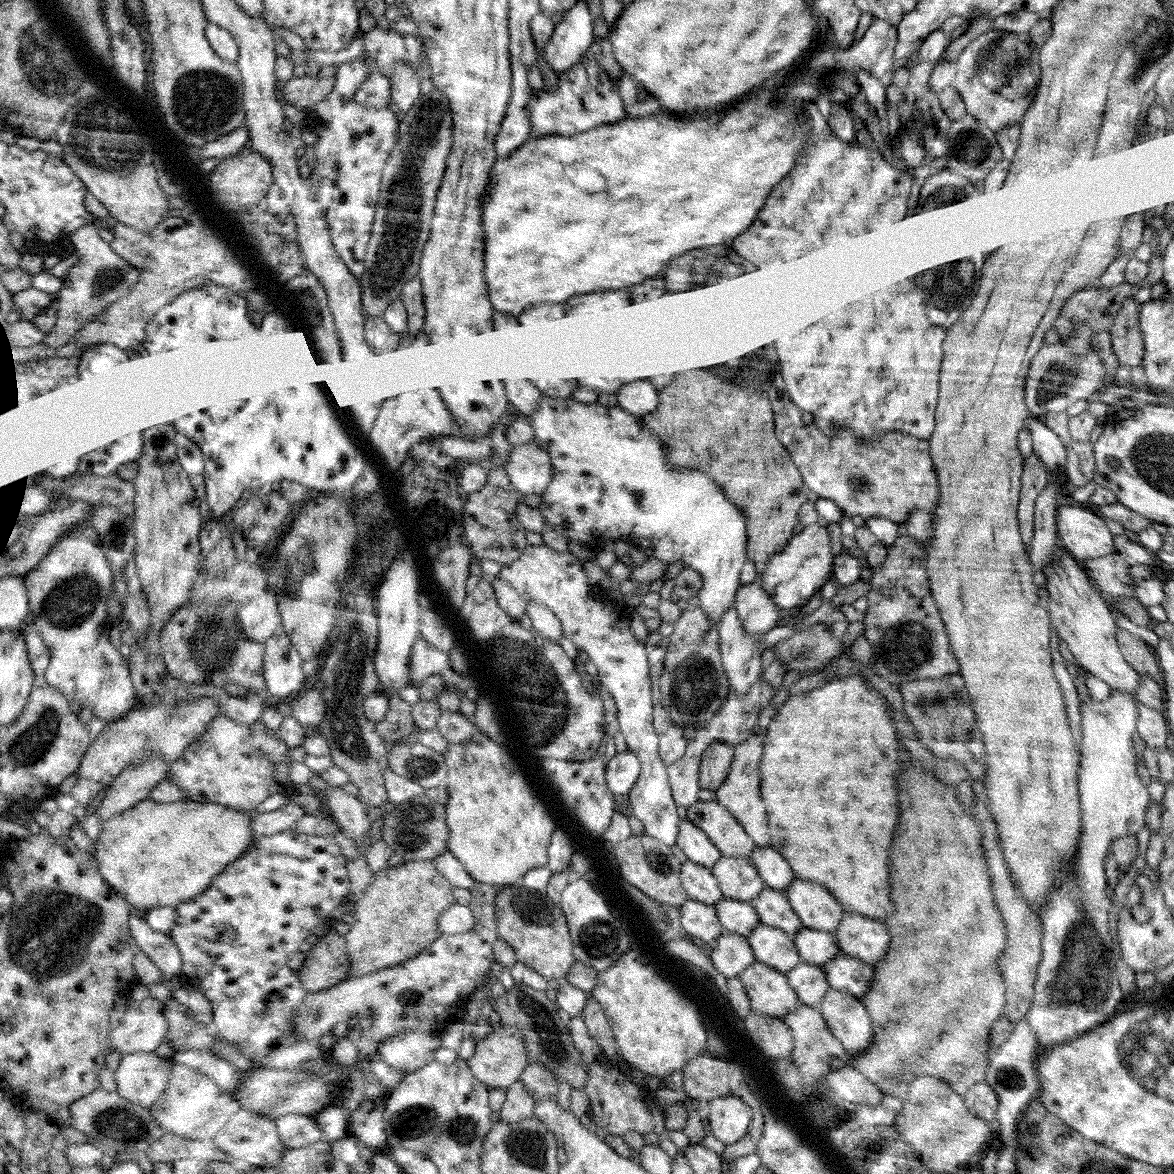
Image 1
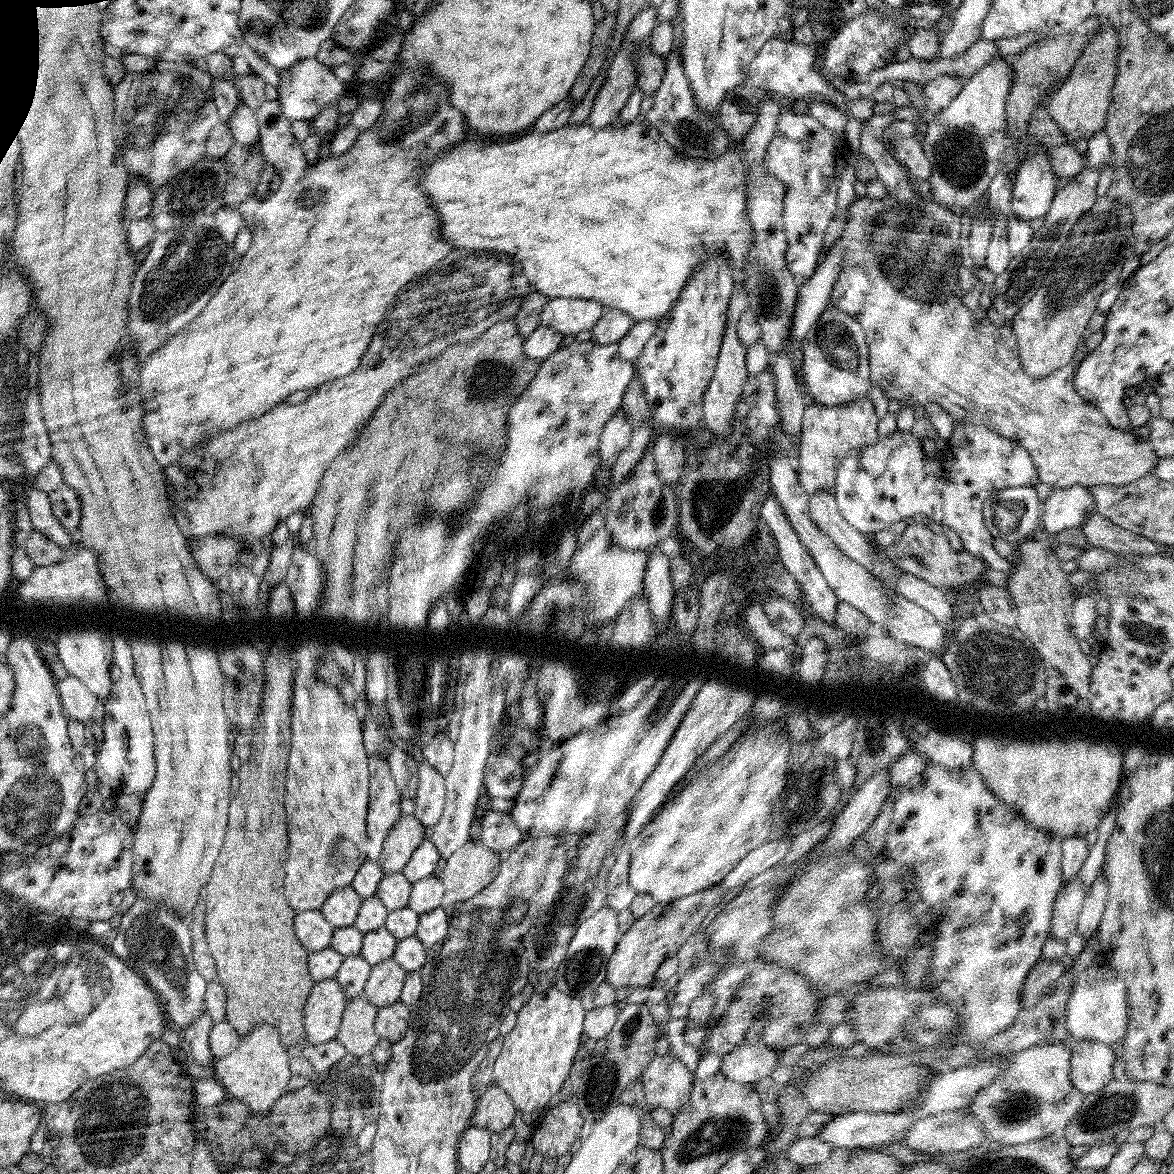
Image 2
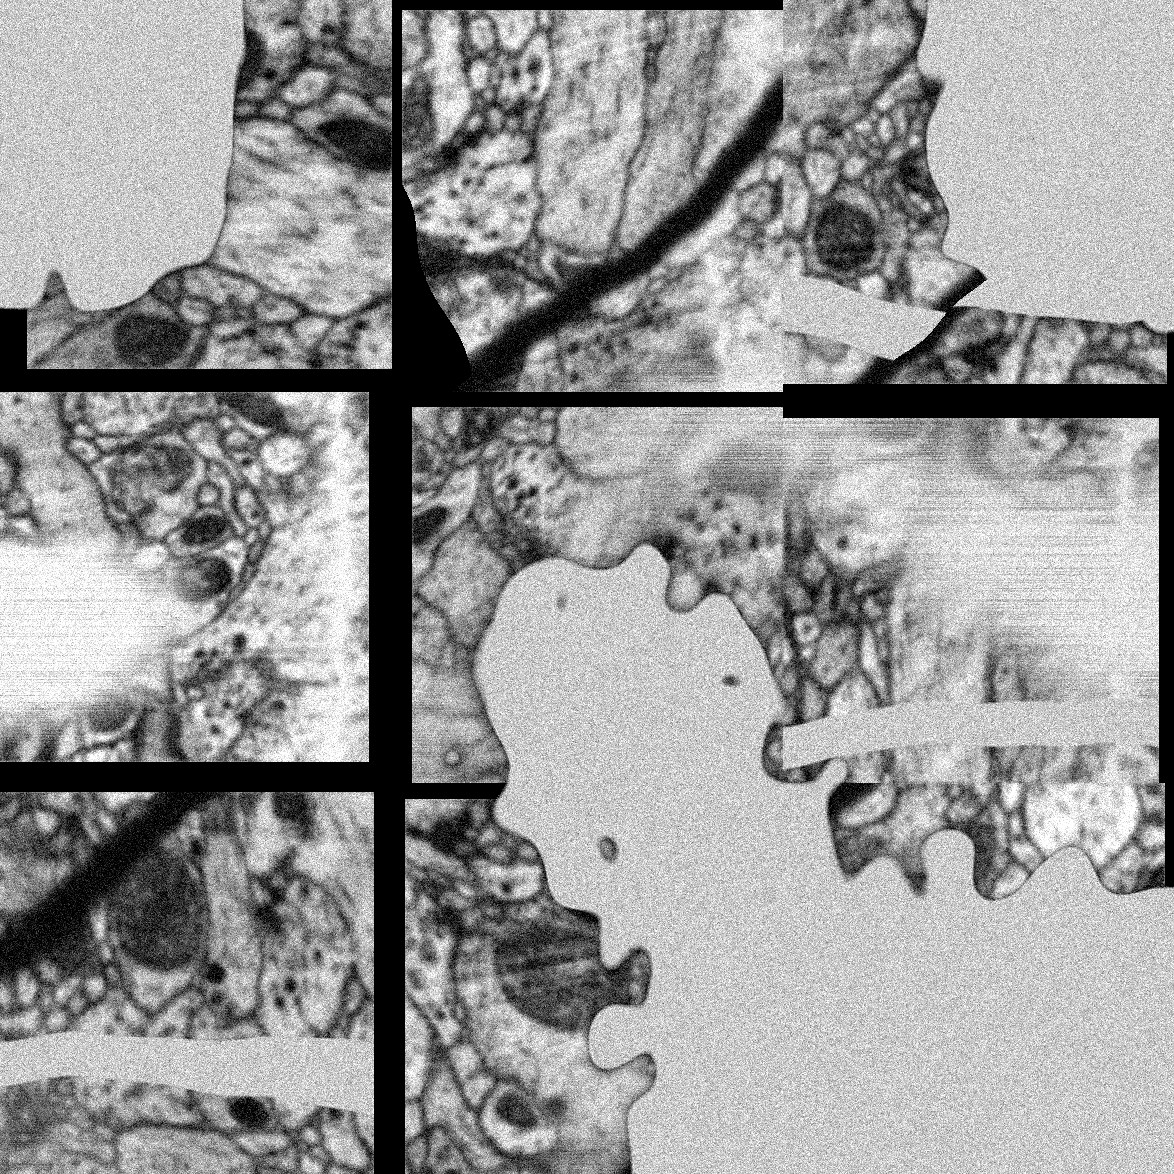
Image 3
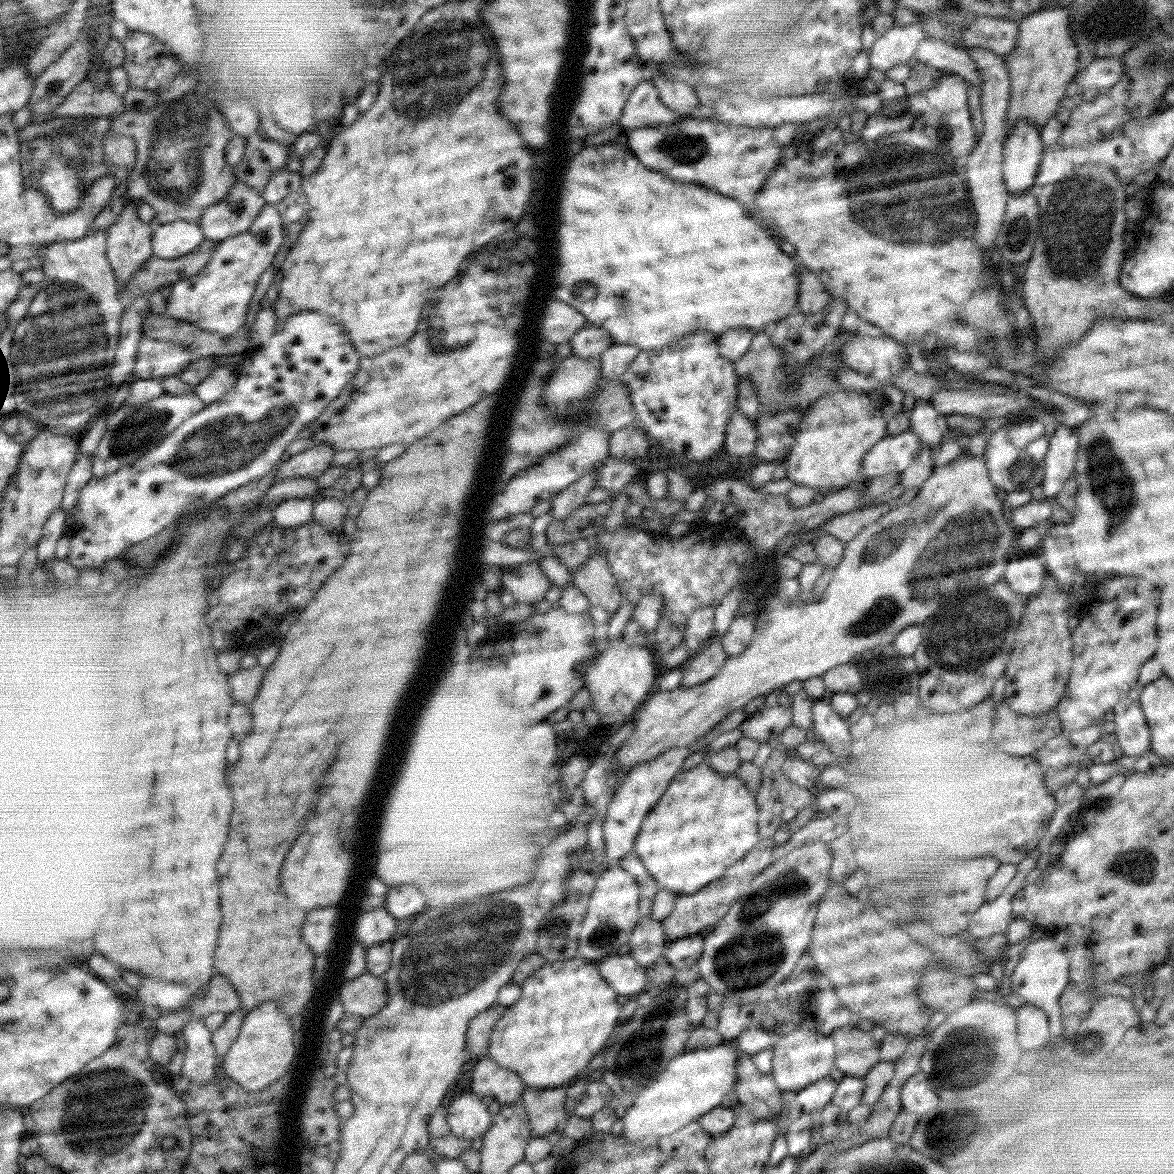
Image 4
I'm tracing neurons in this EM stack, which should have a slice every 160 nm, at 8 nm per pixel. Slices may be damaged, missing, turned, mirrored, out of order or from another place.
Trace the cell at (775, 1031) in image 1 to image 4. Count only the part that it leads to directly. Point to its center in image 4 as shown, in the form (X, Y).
(363, 998)

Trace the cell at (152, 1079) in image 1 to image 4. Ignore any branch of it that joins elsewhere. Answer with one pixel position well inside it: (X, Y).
(1033, 1030)

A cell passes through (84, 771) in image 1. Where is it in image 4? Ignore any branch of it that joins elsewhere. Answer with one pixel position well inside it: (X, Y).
(1020, 736)

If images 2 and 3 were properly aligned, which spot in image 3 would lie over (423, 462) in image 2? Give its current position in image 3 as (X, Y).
(832, 15)

